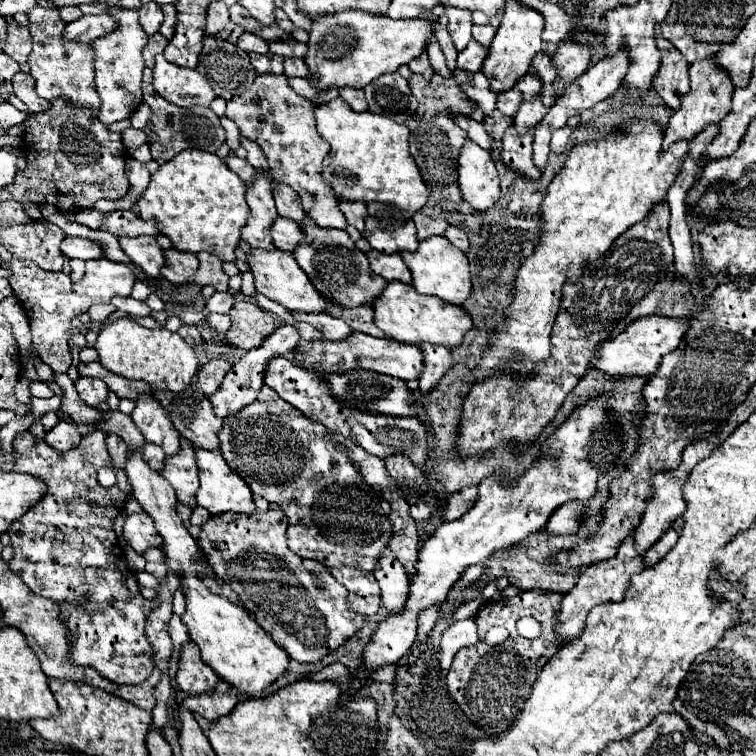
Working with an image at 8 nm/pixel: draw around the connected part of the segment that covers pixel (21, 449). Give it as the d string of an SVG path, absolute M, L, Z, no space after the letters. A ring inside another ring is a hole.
M28 431L20 433L14 441L14 449L18 451L18 459L14 471L30 473L42 479L48 487L46 495L38 501L36 507L28 511L28 515L20 517L16 523L10 525L10 539L14 557L8 563L10 569L30 587L34 595L46 597L54 601L60 609L60 621L70 629L70 659L76 665L94 667L102 677L116 685L136 685L150 677L154 663L152 663L152 647L144 635L144 625L148 613L152 613L152 603L156 599L144 599L138 587L134 573L128 569L126 555L118 545L116 533L110 529L114 519L122 513L126 499L130 497L130 485L126 481L126 473L118 469L118 483L114 487L102 487L96 481L96 471L100 467L112 467L112 457L108 455L108 441L106 433L92 431L82 437L80 445L70 451L56 451L46 441L34 439ZM86 597L86 603L80 599Z

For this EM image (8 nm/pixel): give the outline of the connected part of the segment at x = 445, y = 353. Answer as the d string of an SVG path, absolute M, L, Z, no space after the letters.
M418 345L420 351L424 353L424 369L420 375L420 391L428 393L434 389L434 385L442 379L442 375L452 367L452 355L446 347L440 345Z

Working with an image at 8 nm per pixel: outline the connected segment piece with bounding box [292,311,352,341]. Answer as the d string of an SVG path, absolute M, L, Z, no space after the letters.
M294 311L292 313L298 321L304 321L304 323L310 323L314 329L318 329L322 333L324 339L328 341L340 341L344 337L348 337L352 333L352 329L342 321L342 319L336 319L336 317L330 317L326 313L298 313Z

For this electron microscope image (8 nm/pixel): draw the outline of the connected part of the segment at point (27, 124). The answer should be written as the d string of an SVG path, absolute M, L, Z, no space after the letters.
M52 101L52 107L48 113L32 115L24 121L24 137L22 137L22 149L26 159L26 169L16 173L16 181L6 189L10 193L10 199L20 203L36 203L36 205L52 205L60 211L72 211L72 209L88 209L94 207L98 199L116 201L122 199L128 193L128 177L126 177L126 157L128 151L122 143L120 131L110 131L104 123L98 121L98 117L92 117L88 109L72 109L68 101Z

